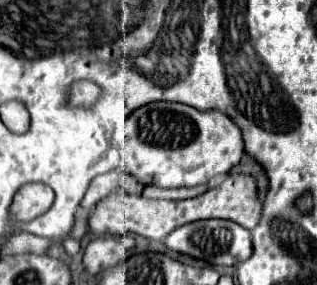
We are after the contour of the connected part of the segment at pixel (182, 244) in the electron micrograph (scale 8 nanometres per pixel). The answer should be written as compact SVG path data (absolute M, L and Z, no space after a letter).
M206 219L188 223L184 227L178 227L176 233L170 233L164 239L164 243L174 251L188 253L188 255L192 255L196 259L204 259L212 265L226 265L226 267L230 267L238 261L244 261L252 255L250 231L228 219Z

